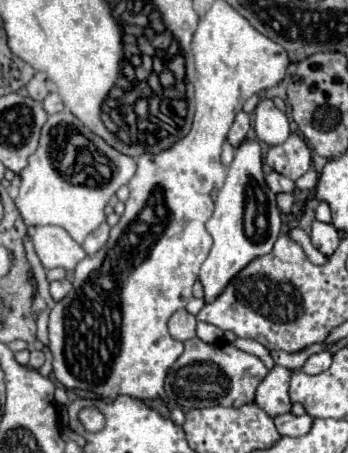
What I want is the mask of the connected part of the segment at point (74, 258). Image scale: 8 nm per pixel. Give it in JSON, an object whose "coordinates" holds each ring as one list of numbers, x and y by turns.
{"coordinates":[[36,226,32,230,32,242,46,270,56,268,56,266,74,270,76,264,86,256,84,248,76,244,68,236,68,232,64,232,58,226]]}

